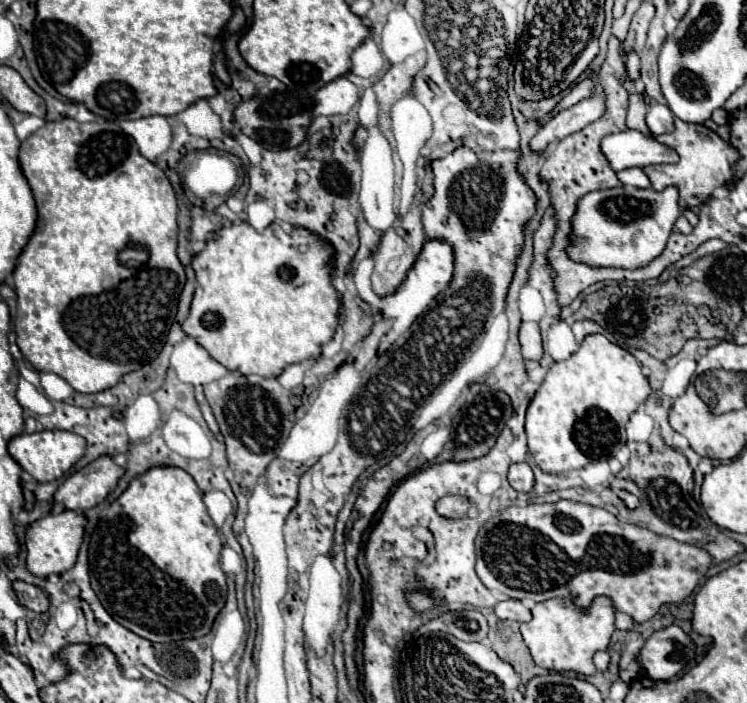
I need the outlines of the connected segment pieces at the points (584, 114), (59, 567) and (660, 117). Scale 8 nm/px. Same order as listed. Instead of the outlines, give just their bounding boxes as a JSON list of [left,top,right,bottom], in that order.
[[530,97,604,153],[26,511,86,577],[646,103,674,135]]

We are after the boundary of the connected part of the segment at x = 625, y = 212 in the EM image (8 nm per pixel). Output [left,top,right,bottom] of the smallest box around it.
[568,185,680,267]

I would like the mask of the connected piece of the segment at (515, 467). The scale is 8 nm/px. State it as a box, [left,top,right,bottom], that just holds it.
[508,463,534,491]

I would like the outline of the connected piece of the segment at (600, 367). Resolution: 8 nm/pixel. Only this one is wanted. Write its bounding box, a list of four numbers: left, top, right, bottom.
[526,333,650,473]

